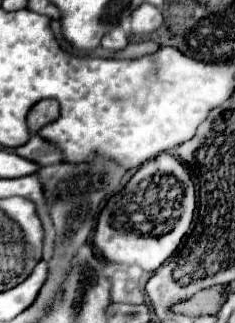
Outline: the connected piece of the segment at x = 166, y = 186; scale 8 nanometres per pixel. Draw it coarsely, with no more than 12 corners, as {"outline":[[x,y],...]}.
{"outline":[[172,154],[144,162],[98,216],[104,260],[154,272],[196,188]]}

